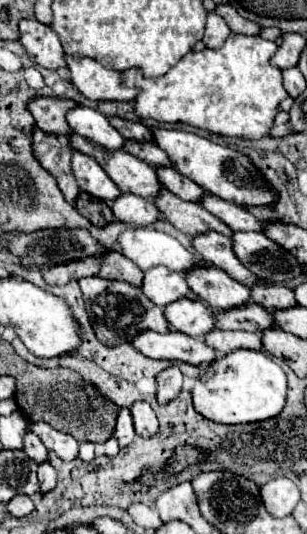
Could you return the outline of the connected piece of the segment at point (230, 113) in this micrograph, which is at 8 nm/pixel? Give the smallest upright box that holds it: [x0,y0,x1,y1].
[122,33,288,139]

